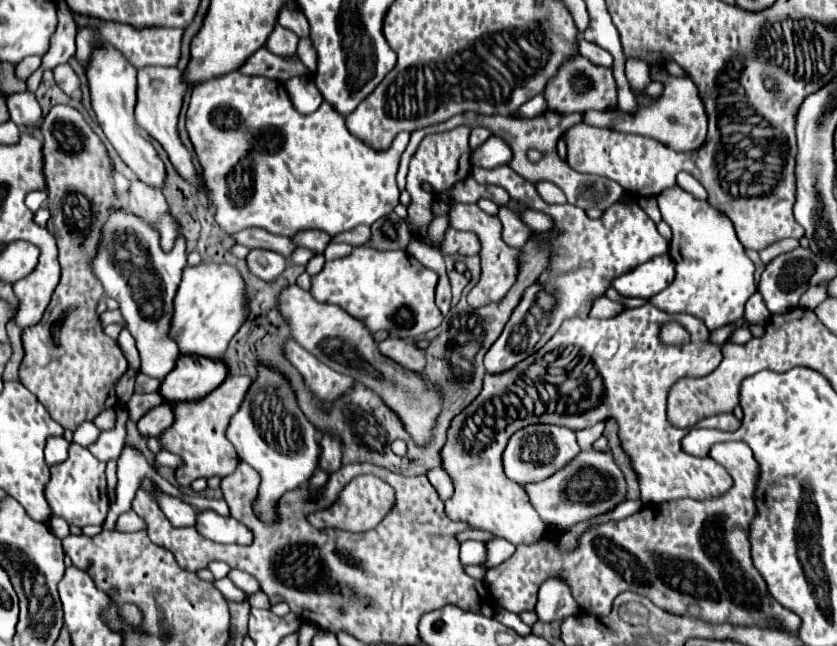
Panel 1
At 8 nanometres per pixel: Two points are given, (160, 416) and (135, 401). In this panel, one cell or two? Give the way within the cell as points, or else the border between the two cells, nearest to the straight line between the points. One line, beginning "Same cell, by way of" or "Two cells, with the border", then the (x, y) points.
Two cells, with the border (137, 423), (145, 413), (148, 413), (151, 409), (158, 407), (164, 402)

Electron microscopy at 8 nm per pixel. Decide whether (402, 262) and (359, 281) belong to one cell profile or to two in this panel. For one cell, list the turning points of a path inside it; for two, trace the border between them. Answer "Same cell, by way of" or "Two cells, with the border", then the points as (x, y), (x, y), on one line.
Same cell, by way of (369, 272)

